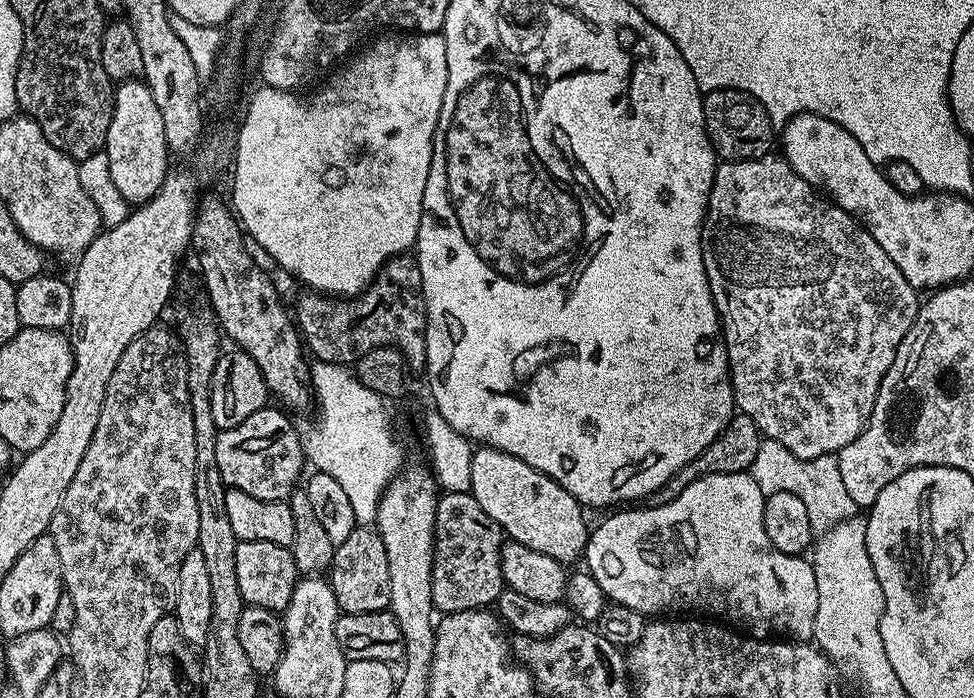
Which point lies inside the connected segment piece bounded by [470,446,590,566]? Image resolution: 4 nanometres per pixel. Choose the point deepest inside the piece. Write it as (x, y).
(528, 506)

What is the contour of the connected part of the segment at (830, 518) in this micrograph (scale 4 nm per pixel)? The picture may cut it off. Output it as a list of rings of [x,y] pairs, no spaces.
[[[763,437],[759,444],[758,453],[749,468],[758,488],[764,496],[778,493],[797,495],[806,505],[806,514],[809,515],[810,526],[813,533],[823,534],[828,532],[838,522],[849,520],[859,513],[854,498],[847,493],[837,455],[823,455],[820,458],[800,459],[790,454],[786,446],[768,437]]]

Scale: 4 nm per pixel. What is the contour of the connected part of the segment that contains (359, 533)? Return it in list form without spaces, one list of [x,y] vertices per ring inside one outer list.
[[[358,526],[346,542],[337,544],[330,569],[330,583],[341,613],[382,612],[390,602],[390,562],[379,532],[372,526]]]

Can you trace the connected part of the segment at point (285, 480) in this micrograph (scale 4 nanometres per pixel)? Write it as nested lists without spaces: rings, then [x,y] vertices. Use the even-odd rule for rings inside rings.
[[[266,406],[250,414],[246,422],[223,429],[217,435],[218,471],[228,488],[246,490],[246,494],[263,500],[287,501],[301,483],[300,471],[306,468],[304,442],[288,417],[291,415],[279,407],[272,407]]]

